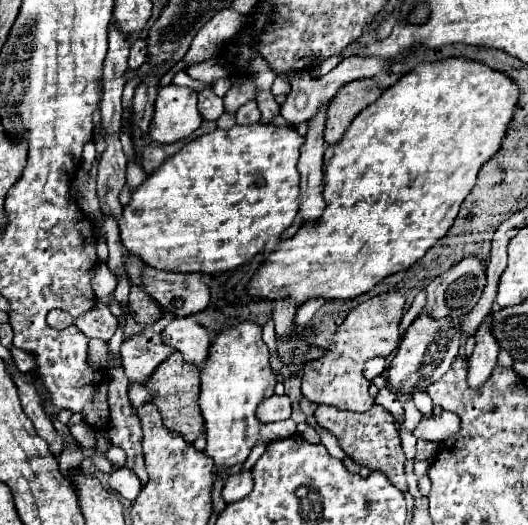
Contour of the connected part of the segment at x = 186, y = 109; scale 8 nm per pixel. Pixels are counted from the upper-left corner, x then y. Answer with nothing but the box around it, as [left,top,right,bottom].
[151,84,203,142]

